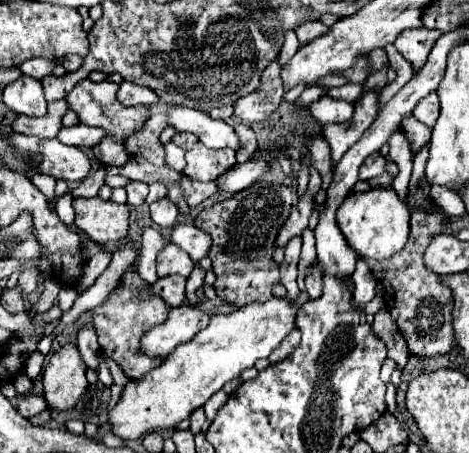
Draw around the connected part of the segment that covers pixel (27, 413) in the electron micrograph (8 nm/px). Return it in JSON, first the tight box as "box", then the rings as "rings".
{"box":[17,395,47,419],"rings":[[[25,395],[25,397],[17,403],[17,411],[19,411],[19,415],[23,415],[25,419],[41,413],[45,407],[47,407],[47,403],[45,403],[45,399],[39,397],[39,395]]]}

